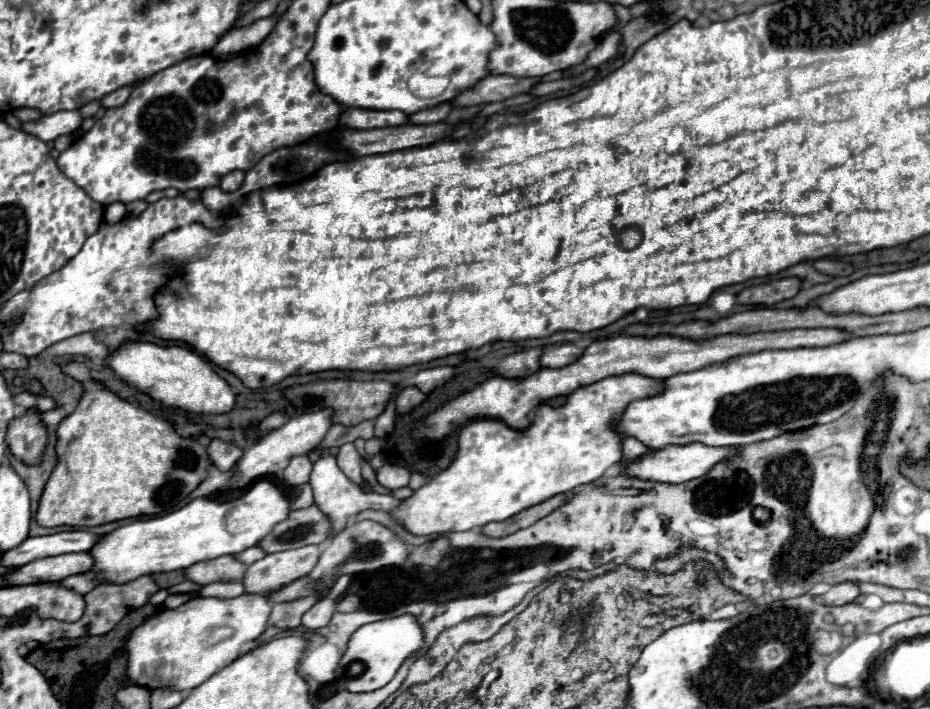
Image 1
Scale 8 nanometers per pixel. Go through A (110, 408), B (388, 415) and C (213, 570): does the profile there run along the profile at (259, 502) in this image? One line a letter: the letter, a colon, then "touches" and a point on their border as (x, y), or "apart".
A: touches (164, 513)
B: apart
C: touches (209, 559)

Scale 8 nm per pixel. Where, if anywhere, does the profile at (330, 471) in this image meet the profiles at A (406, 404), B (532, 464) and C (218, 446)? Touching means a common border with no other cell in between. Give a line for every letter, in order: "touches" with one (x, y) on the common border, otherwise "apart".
A: apart
B: touches (395, 507)
C: apart

